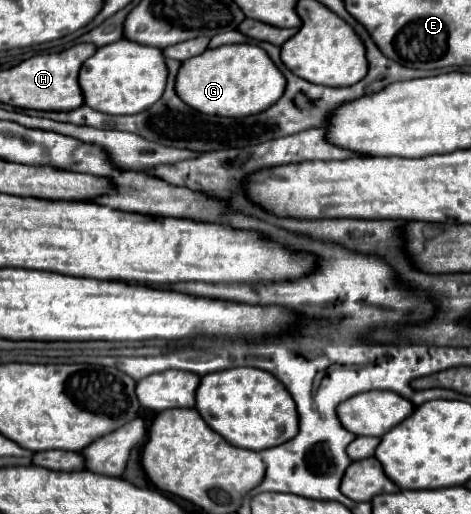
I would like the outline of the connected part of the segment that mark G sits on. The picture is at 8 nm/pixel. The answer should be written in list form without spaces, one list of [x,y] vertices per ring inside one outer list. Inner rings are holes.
[[[223,45],[207,49],[181,63],[175,77],[175,93],[195,111],[217,117],[249,117],[269,109],[285,89],[285,77],[257,45]]]

